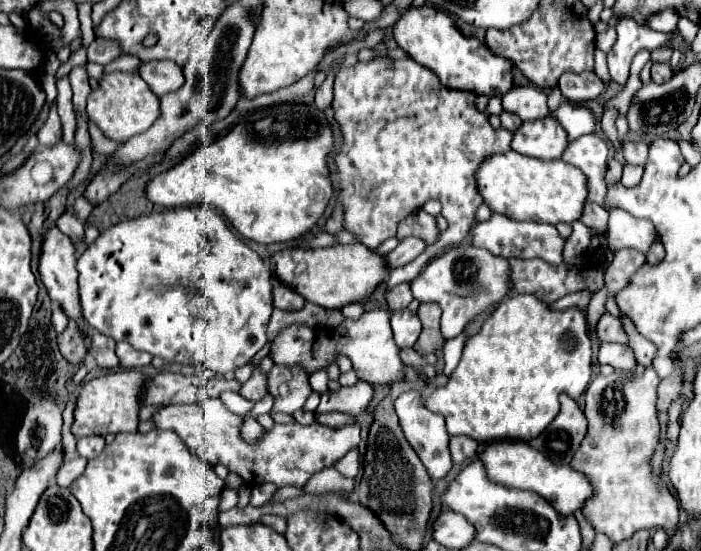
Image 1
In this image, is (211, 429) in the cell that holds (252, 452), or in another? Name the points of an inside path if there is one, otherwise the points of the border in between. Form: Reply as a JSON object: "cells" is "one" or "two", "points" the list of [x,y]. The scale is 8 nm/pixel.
{"cells":"one","points":[[231,436]]}

